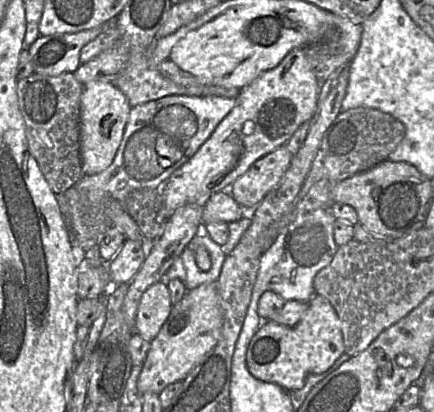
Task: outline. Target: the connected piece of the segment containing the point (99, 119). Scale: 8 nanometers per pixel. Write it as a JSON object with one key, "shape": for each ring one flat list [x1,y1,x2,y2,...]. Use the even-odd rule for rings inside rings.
{"shape":[[96,80,83,85,80,102,80,155,84,175,99,174,111,165,131,108,127,97,111,82]]}

